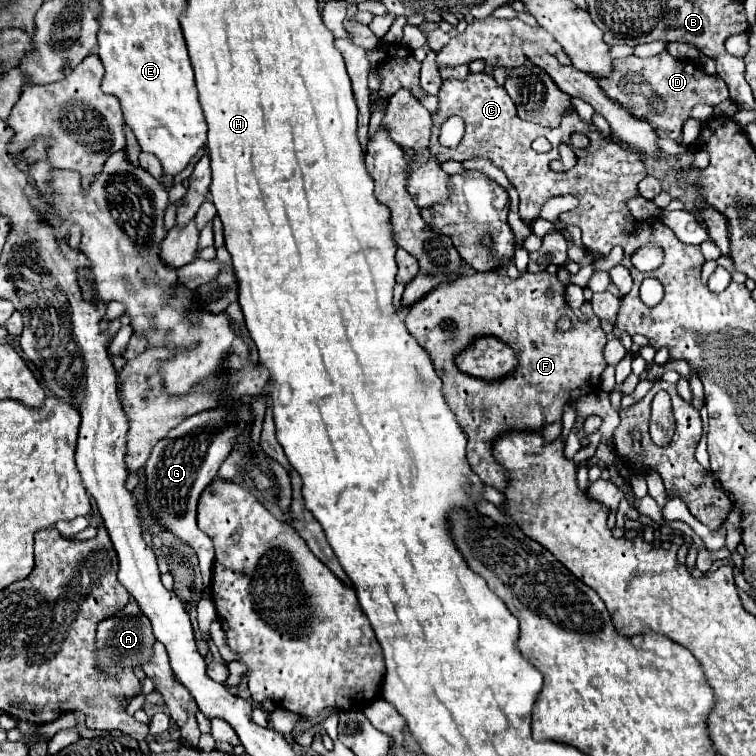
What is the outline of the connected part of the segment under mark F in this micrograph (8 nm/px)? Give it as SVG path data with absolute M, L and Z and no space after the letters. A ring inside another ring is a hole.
M500 271L460 275L448 283L440 283L404 311L408 331L430 353L444 381L446 401L468 437L466 457L484 485L504 491L508 483L506 467L492 455L498 437L510 431L542 431L546 425L560 423L564 405L576 401L582 389L584 393L592 393L594 383L600 383L600 375L608 367L602 353L608 337L600 327L600 319L592 315L588 301L580 311L588 315L586 321L578 319L568 307L566 287L556 275L546 271L524 273L518 279L510 279ZM562 315L572 319L572 331L568 333L556 329L556 321ZM486 335L504 341L518 357L516 369L496 381L476 379L456 367L456 357L478 337Z

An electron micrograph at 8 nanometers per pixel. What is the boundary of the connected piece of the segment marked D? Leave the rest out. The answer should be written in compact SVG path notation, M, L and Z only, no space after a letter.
M662 51L656 57L636 57L630 55L626 59L614 61L614 75L610 79L598 81L600 87L610 95L612 99L618 99L632 115L638 115L640 119L646 119L658 137L678 141L682 135L682 125L690 117L690 111L698 103L706 103L716 107L718 103L728 99L726 83L720 77L712 77L702 71L698 63L682 61L672 57L668 51Z

